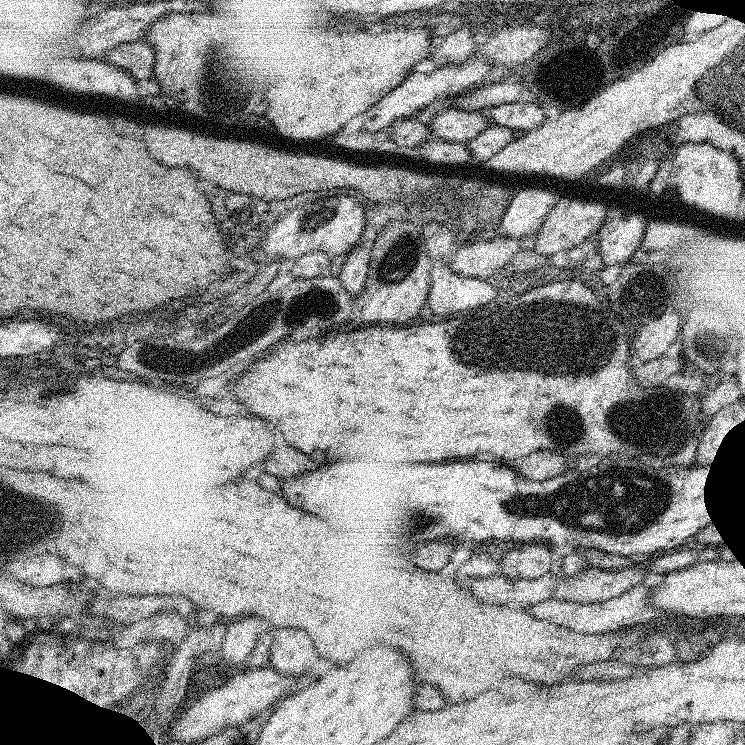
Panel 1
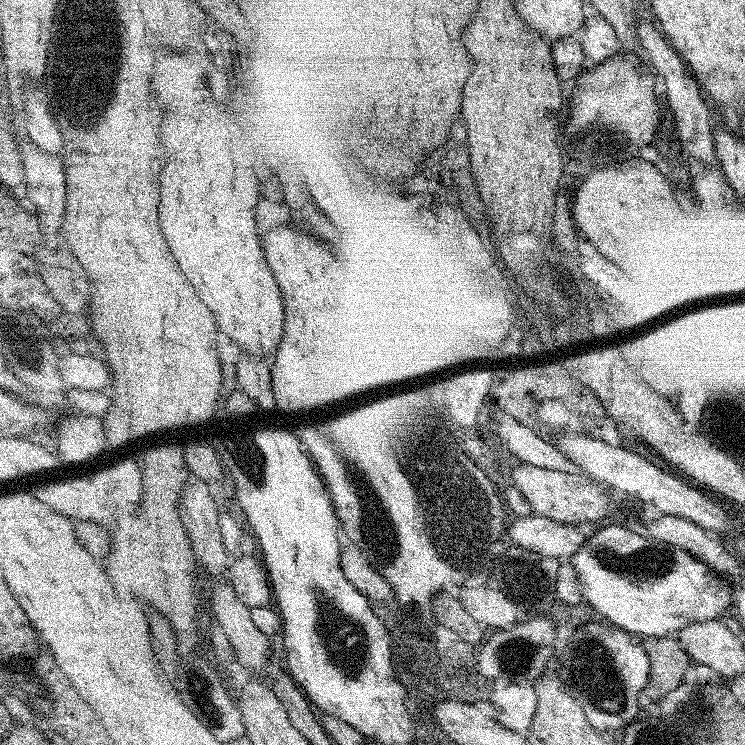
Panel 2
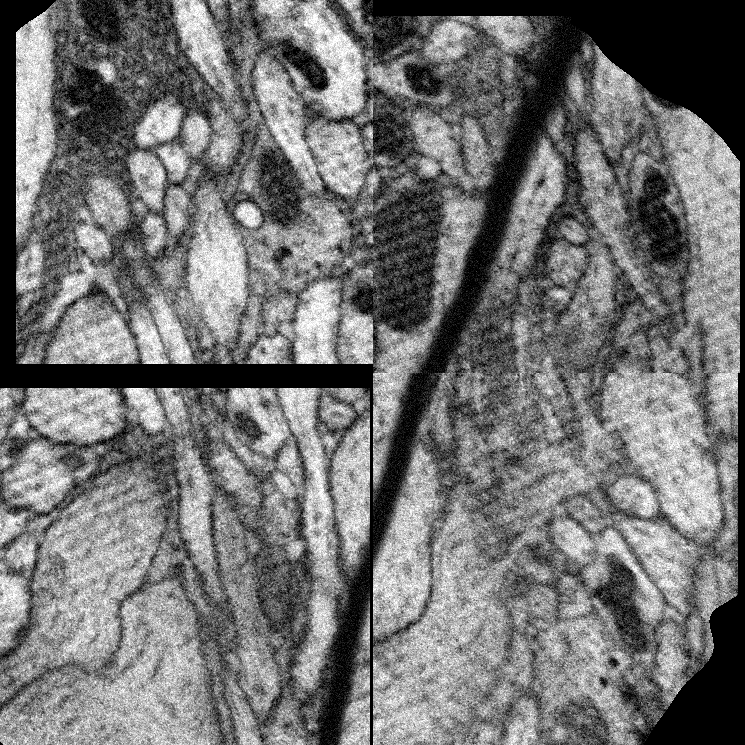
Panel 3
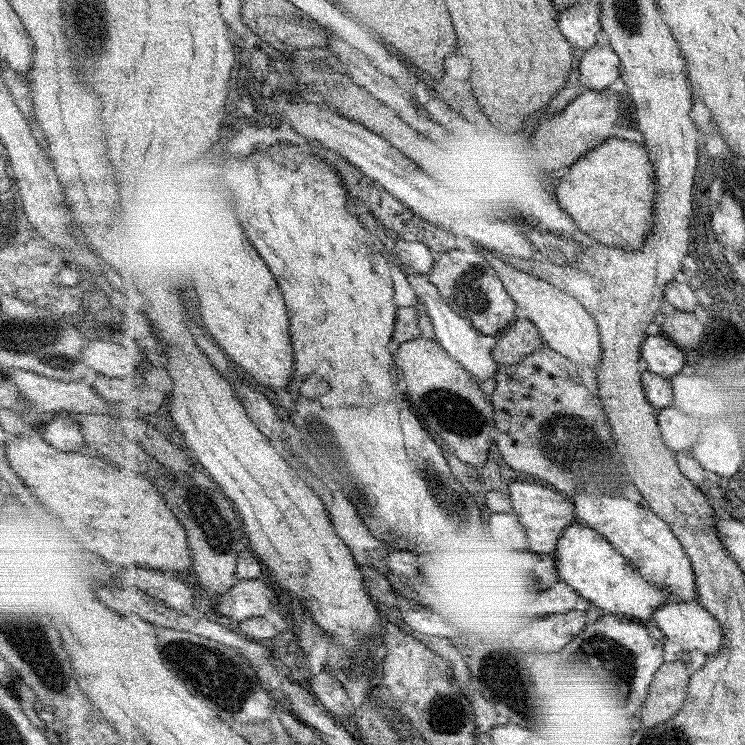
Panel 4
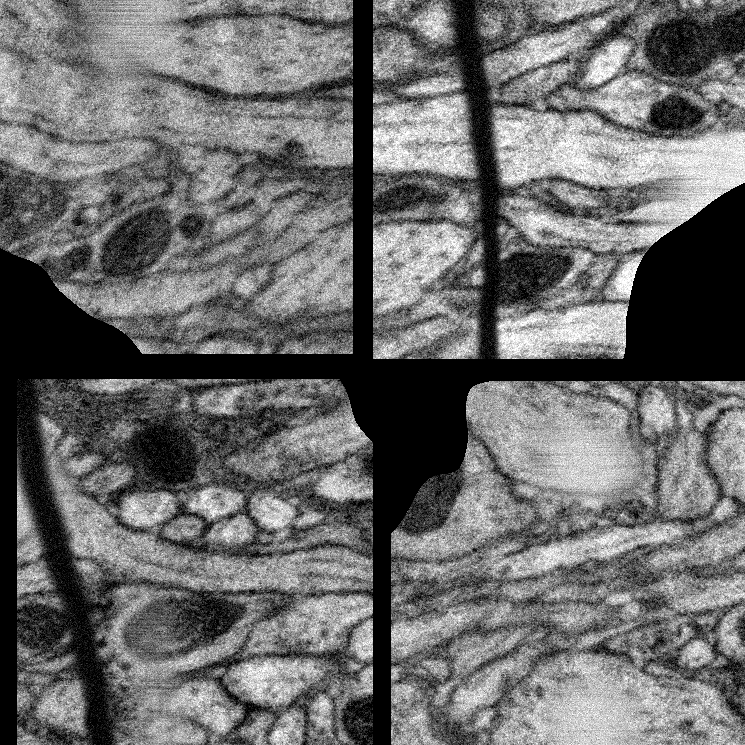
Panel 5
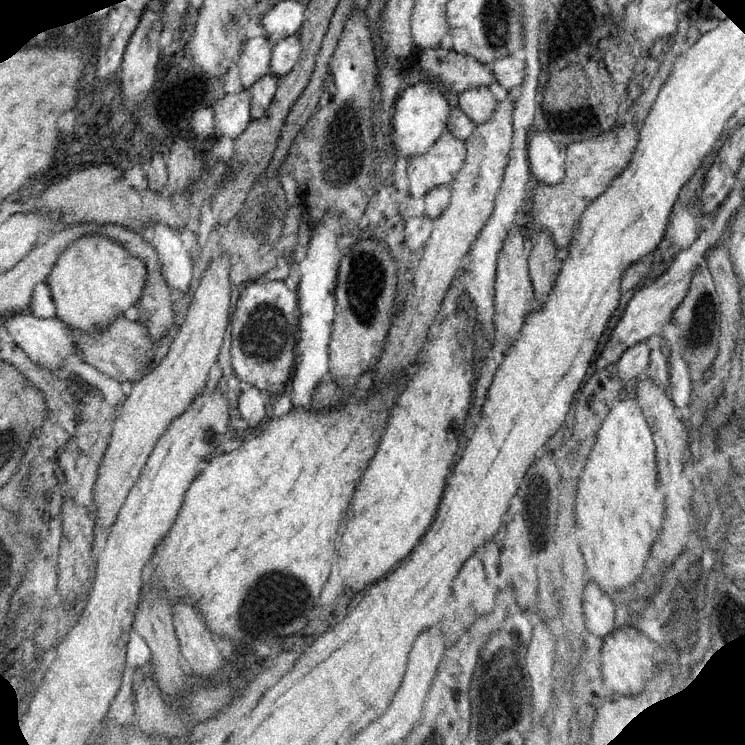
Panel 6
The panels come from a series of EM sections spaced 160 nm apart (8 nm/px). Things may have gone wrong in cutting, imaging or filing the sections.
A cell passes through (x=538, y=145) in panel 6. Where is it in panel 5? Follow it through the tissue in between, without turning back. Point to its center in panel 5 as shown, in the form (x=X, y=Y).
(x=609, y=59)

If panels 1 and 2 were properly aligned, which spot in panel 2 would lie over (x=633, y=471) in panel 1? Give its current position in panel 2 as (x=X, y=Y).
(x=372, y=647)

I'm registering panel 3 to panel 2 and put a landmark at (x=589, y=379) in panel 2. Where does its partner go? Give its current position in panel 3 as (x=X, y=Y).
(x=233, y=219)

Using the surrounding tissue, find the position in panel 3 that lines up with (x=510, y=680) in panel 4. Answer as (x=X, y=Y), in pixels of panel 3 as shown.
(x=456, y=66)

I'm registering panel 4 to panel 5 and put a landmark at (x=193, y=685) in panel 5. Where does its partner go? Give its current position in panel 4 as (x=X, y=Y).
(x=541, y=498)

